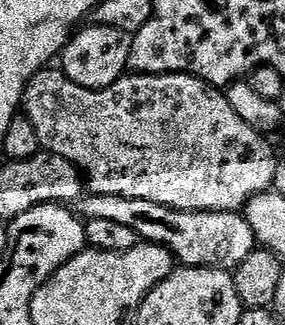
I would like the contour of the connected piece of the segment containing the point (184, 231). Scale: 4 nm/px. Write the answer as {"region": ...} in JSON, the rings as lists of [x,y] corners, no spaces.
{"region":[[[110,195],[85,196],[79,202],[78,209],[88,221],[111,219],[113,223],[123,223],[138,234],[141,242],[165,245],[181,266],[193,269],[234,271],[258,248],[254,231],[250,231],[250,223],[240,211],[182,211],[158,203],[146,203],[142,199]]]}

